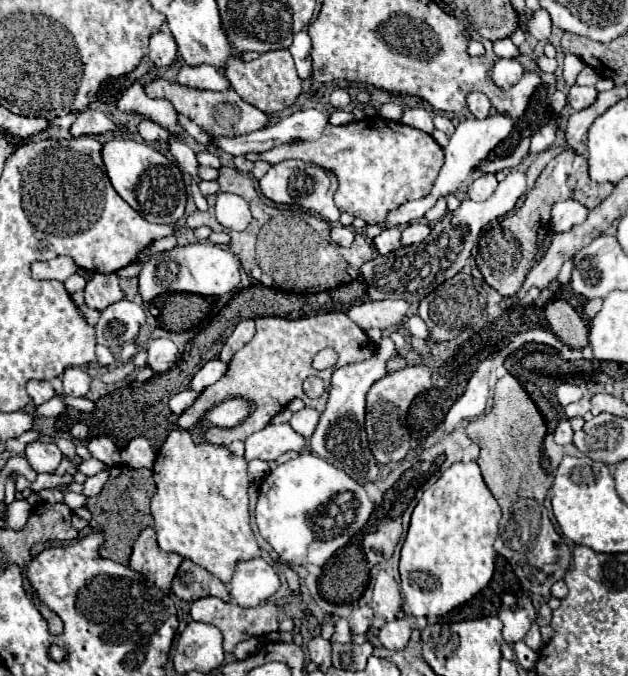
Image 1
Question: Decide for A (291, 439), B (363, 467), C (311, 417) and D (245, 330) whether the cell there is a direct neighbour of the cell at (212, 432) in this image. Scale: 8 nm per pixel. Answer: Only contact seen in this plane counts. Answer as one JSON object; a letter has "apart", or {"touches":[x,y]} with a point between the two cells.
{"A":{"touches":[256,431]},"B":{"touches":[340,367]},"C":{"touches":[314,409]},"D":{"touches":[246,343]}}

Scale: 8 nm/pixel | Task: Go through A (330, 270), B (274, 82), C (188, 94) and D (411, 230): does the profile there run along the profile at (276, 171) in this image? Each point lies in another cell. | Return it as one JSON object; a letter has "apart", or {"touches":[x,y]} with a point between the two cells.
{"A":{"touches":[312,211]},"B":"apart","C":"apart","D":"apart"}

